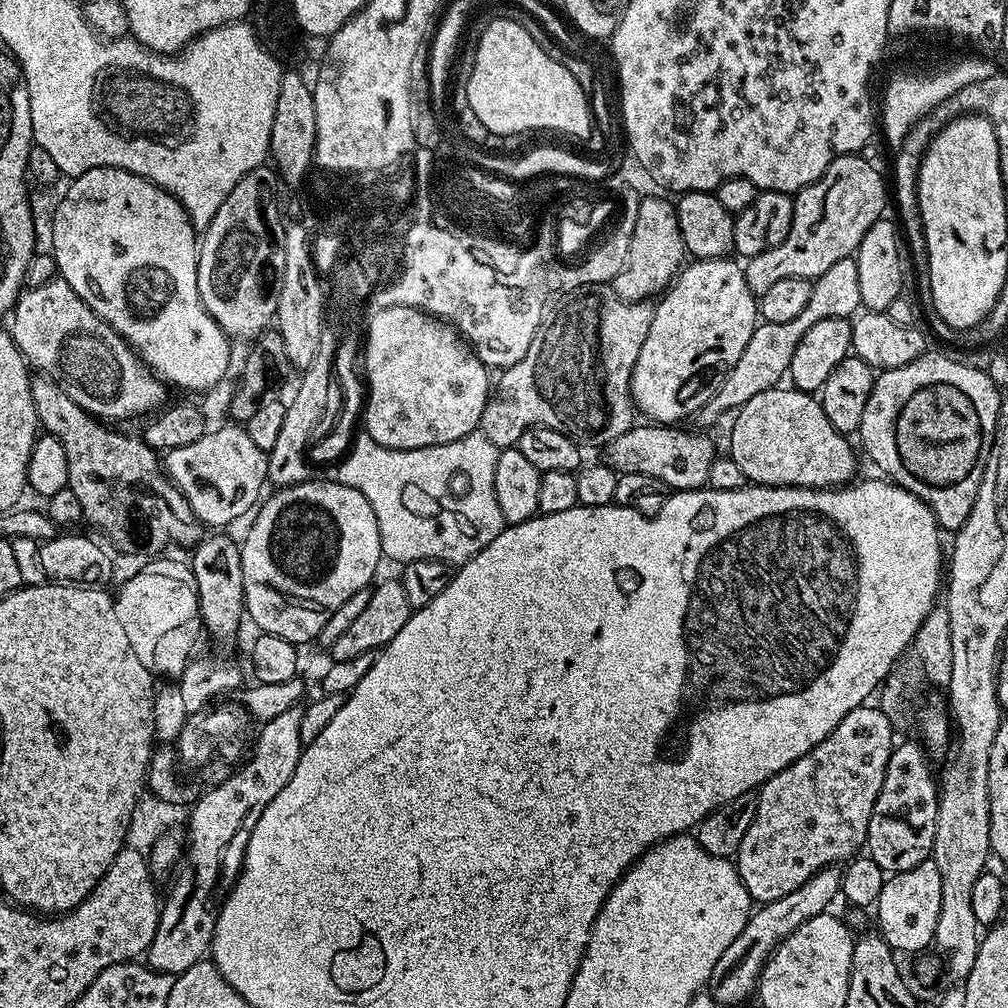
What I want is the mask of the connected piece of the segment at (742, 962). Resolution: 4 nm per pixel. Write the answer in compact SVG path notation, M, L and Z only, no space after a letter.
M839 867L823 868L806 882L802 882L798 890L790 890L786 898L774 898L774 902L760 904L753 911L742 934L738 934L738 938L734 938L730 946L726 946L722 958L718 958L712 971L710 993L717 1005L740 1004L748 995L752 996L757 991L760 972L780 941L808 919L827 913L832 908L832 899L841 895L841 875Z

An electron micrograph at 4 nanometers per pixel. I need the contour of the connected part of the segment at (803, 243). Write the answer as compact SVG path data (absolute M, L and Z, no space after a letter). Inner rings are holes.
M849 154L847 156L838 156L832 164L810 186L800 189L795 193L792 201L792 221L790 222L790 234L778 246L768 248L762 254L747 257L743 265L746 286L755 296L759 297L774 286L774 282L782 282L782 278L794 278L795 276L804 276L804 259L808 252L820 252L820 272L830 270L834 262L842 262L842 258L852 256L859 248L866 230L874 226L874 222L885 215L884 212L884 180L880 177L880 172L868 160L863 160L863 155Z

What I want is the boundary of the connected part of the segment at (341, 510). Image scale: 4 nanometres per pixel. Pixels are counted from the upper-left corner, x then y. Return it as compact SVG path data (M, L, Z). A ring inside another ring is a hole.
M311 478L272 493L268 501L265 499L259 505L256 521L240 544L244 611L247 619L260 627L261 633L303 646L307 640L315 641L319 637L330 614L334 614L350 594L358 594L358 590L373 583L372 575L382 561L378 518L374 518L374 510L361 492L341 484L336 478Z

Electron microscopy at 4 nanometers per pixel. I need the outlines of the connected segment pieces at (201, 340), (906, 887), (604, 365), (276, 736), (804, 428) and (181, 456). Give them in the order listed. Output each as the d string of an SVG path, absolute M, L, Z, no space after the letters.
M95 168L86 170L86 174L75 177L72 184L64 192L64 201L56 208L52 216L52 247L50 253L56 260L58 276L65 279L71 290L98 318L102 318L117 332L124 341L140 353L140 359L164 381L165 385L176 388L189 388L192 392L200 392L203 388L212 388L228 372L228 363L232 360L232 348L230 338L214 322L214 318L208 316L208 311L202 306L202 298L198 294L198 270L196 269L196 257L198 255L198 229L192 225L188 212L179 202L164 188L159 188L154 182L142 178L133 172L127 172L121 168Z
M929 858L914 866L914 870L893 872L882 886L881 894L874 905L880 919L879 935L883 936L897 953L920 952L936 938L938 910L942 906L942 874Z
M589 284L572 291L576 292L570 293L553 312L551 309L545 315L522 362L505 368L502 382L491 389L482 410L479 431L484 432L498 450L513 447L528 428L558 430L577 442L589 440L603 446L634 426L632 371L650 330L653 305L624 301L607 284Z
M297 706L282 710L282 714L263 721L255 733L254 747L247 759L232 775L209 787L208 793L205 796L203 793L191 805L192 817L187 821L186 828L196 828L196 848L186 848L186 859L200 872L200 888L196 888L197 892L193 893L186 914L176 926L172 926L170 930L168 926L158 928L162 932L157 932L158 940L150 942L146 953L149 968L179 974L205 959L212 946L212 935L218 922L220 907L230 889L236 885L236 879L240 877L240 867L244 864L250 834L254 826L258 826L262 810L266 810L266 806L270 806L270 802L278 798L278 790L282 790L282 786L290 782L298 766L302 751L300 731L303 714L303 707Z
M777 386L762 394L754 394L754 398L743 404L735 416L732 433L728 436L728 448L732 451L729 452L730 459L738 462L738 470L742 470L745 481L769 484L771 488L831 488L843 486L857 475L857 449L854 444L852 449L848 441L851 439L845 433L830 426L826 410L822 410L819 399L813 393L801 392L791 386Z
M228 422L225 428L216 428L213 432L212 429L205 431L204 436L198 438L198 442L190 442L190 446L178 446L178 450L163 453L162 468L167 479L171 480L176 485L176 489L186 498L192 513L201 525L208 527L209 524L212 527L209 529L220 530L223 529L220 528L223 524L232 524L239 516L246 515L248 511L251 513L257 507L261 499L260 491L264 486L266 487L268 479L267 460L266 453L258 450L258 446L254 446L247 427Z

